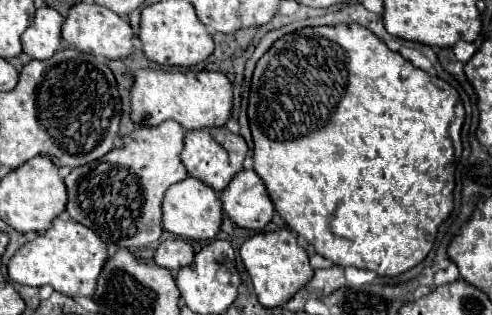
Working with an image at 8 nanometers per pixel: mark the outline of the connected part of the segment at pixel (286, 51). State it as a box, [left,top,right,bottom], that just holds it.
[248,25,464,277]

